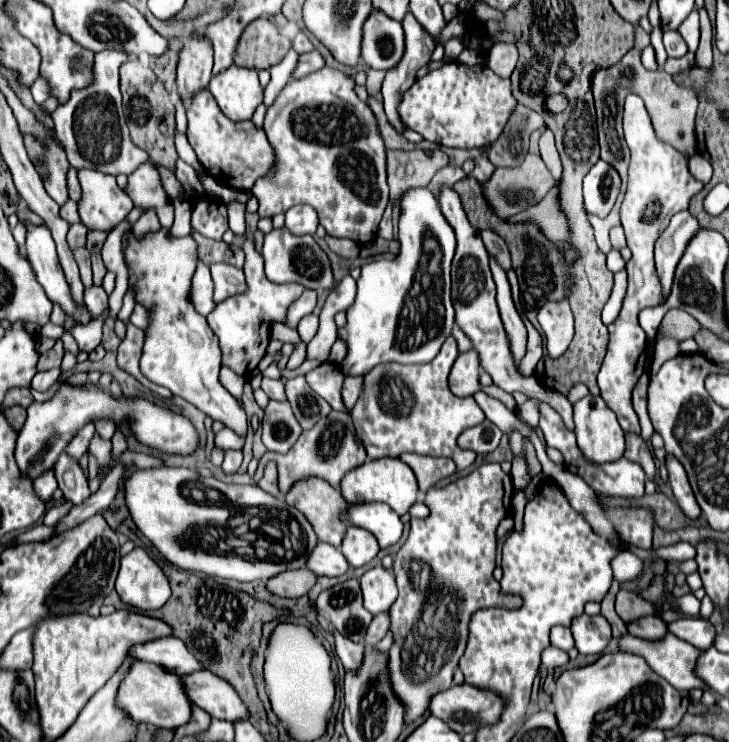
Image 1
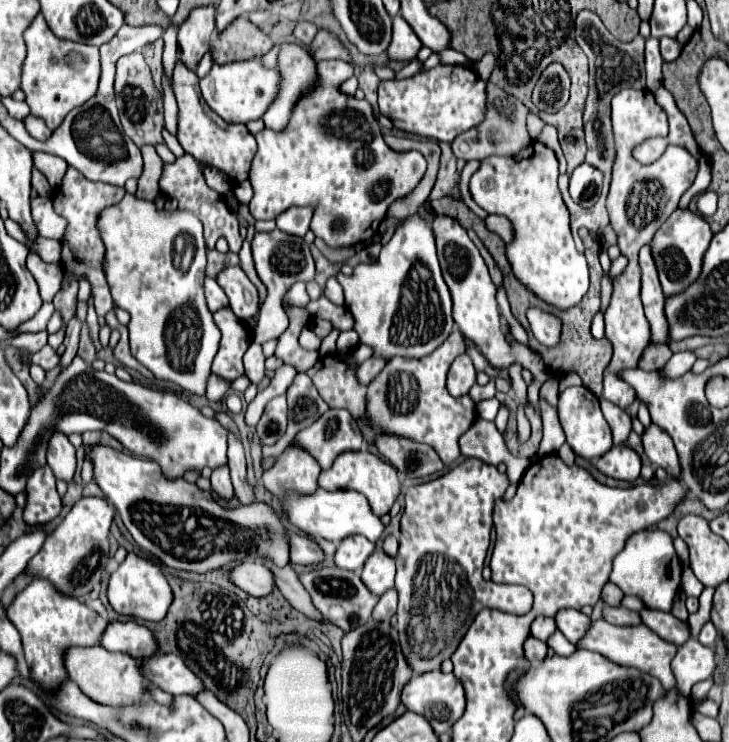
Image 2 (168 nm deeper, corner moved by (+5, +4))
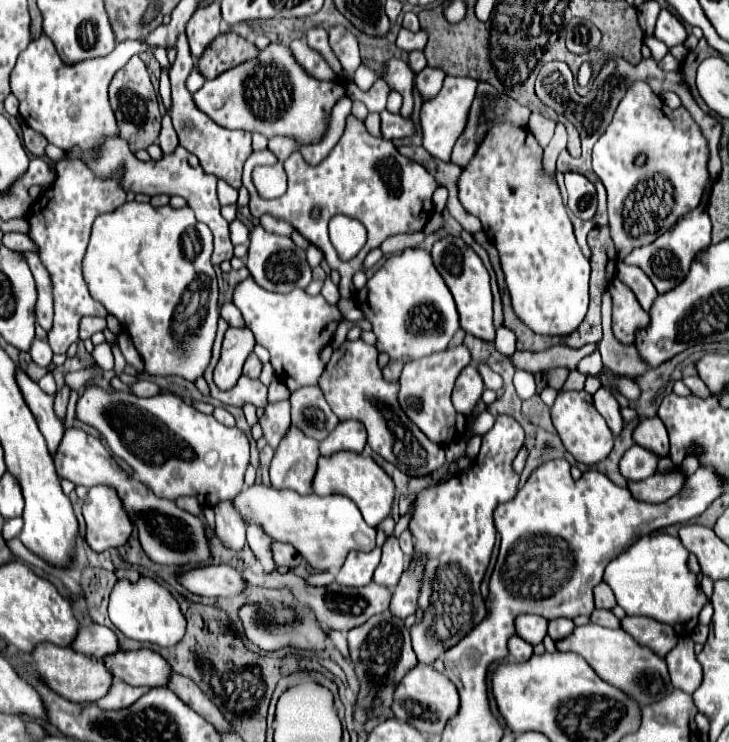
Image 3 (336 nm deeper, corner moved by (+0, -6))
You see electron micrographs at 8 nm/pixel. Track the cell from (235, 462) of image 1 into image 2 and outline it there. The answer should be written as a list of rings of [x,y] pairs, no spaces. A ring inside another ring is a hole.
[[[228,466],[216,468],[216,470],[212,472],[210,482],[212,482],[212,490],[214,490],[214,494],[216,494],[220,500],[224,500],[224,502],[230,502],[230,500],[232,500],[234,492],[232,492],[232,482],[230,482]]]

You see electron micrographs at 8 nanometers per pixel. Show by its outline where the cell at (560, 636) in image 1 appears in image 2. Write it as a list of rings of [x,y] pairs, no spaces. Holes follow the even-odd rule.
[[[538,616],[532,624],[530,624],[530,634],[538,640],[548,640],[552,636],[552,632],[556,630],[556,622],[554,618],[546,618],[546,616]]]

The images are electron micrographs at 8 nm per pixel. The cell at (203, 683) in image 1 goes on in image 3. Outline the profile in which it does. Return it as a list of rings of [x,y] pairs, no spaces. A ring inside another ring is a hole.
[[[153,650],[137,652],[117,652],[105,658],[111,674],[131,686],[149,686],[149,688],[167,688],[173,668],[165,658]]]

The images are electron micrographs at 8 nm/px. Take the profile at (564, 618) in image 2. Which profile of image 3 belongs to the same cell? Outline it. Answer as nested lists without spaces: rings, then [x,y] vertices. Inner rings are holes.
[[[555,618],[549,622],[549,636],[553,640],[557,638],[567,638],[575,630],[575,624],[571,618]]]

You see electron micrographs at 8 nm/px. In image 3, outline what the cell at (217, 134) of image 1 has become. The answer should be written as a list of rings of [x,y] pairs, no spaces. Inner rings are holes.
[[[181,34],[177,44],[177,58],[171,66],[171,72],[169,72],[169,80],[171,80],[171,98],[173,98],[173,106],[171,106],[171,120],[173,120],[173,128],[179,136],[179,144],[195,154],[203,166],[205,172],[217,176],[217,178],[223,178],[227,180],[235,190],[241,188],[241,170],[243,170],[243,164],[245,160],[251,156],[253,148],[251,148],[251,134],[245,132],[245,130],[225,130],[221,126],[217,126],[209,116],[205,116],[205,112],[197,110],[195,102],[193,102],[193,96],[191,92],[187,90],[185,86],[185,80],[189,78],[191,70],[193,70],[193,58],[191,58],[191,52],[189,52],[189,44],[187,44],[187,36]]]

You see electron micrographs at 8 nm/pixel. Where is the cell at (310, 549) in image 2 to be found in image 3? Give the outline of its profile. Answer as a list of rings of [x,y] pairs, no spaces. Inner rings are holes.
[[[273,542],[273,560],[277,562],[277,566],[285,566],[285,568],[295,568],[303,562],[301,554],[297,554],[293,546],[283,542]]]

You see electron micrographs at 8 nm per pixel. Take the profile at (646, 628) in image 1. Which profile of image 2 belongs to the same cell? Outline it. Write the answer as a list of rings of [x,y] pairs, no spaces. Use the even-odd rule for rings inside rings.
[[[604,606],[602,616],[604,616],[606,622],[616,624],[616,626],[636,626],[636,624],[640,624],[638,612],[626,610],[622,606]]]

